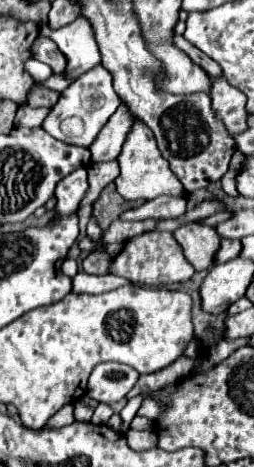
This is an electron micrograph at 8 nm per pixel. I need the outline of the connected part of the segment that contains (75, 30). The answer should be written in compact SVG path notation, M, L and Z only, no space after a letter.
M76 19L74 23L62 27L62 29L46 29L46 35L58 45L58 49L68 59L64 77L74 81L100 61L98 43L94 37L94 31L86 19Z

